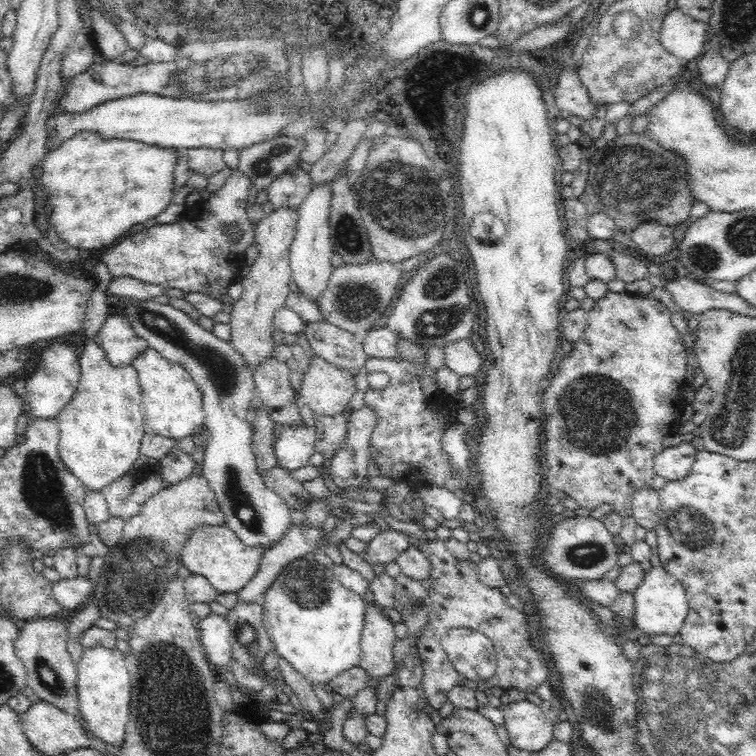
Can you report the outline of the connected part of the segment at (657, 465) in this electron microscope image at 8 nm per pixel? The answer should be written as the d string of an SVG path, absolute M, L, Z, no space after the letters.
M683 442L678 446L664 448L660 454L656 454L653 460L655 476L667 482L685 478L692 468L691 464L696 454L697 451L691 443Z

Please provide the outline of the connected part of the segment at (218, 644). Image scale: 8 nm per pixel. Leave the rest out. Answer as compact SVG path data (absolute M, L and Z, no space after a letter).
M210 611L204 618L198 619L197 628L200 631L200 644L208 654L208 662L218 666L228 664L233 654L230 650L231 630L227 617Z

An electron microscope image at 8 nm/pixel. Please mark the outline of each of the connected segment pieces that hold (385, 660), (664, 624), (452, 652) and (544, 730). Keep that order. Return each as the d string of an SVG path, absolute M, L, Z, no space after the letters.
M365 601L365 621L360 640L362 662L370 678L384 678L393 668L393 644L396 640L394 622L375 601Z
M656 567L644 574L640 586L634 589L632 622L636 628L650 634L668 634L679 632L688 612L688 599L682 584L661 567Z
M451 628L441 639L445 658L468 680L489 680L496 674L498 657L492 639L482 631Z
M526 699L507 704L501 712L511 748L538 752L553 739L555 720L547 718L545 707Z

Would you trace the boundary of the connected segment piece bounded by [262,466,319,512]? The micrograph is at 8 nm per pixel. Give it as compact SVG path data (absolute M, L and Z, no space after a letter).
M276 466L262 475L265 486L280 496L290 511L306 511L311 502L319 501L306 488L303 482L296 480L290 471Z

